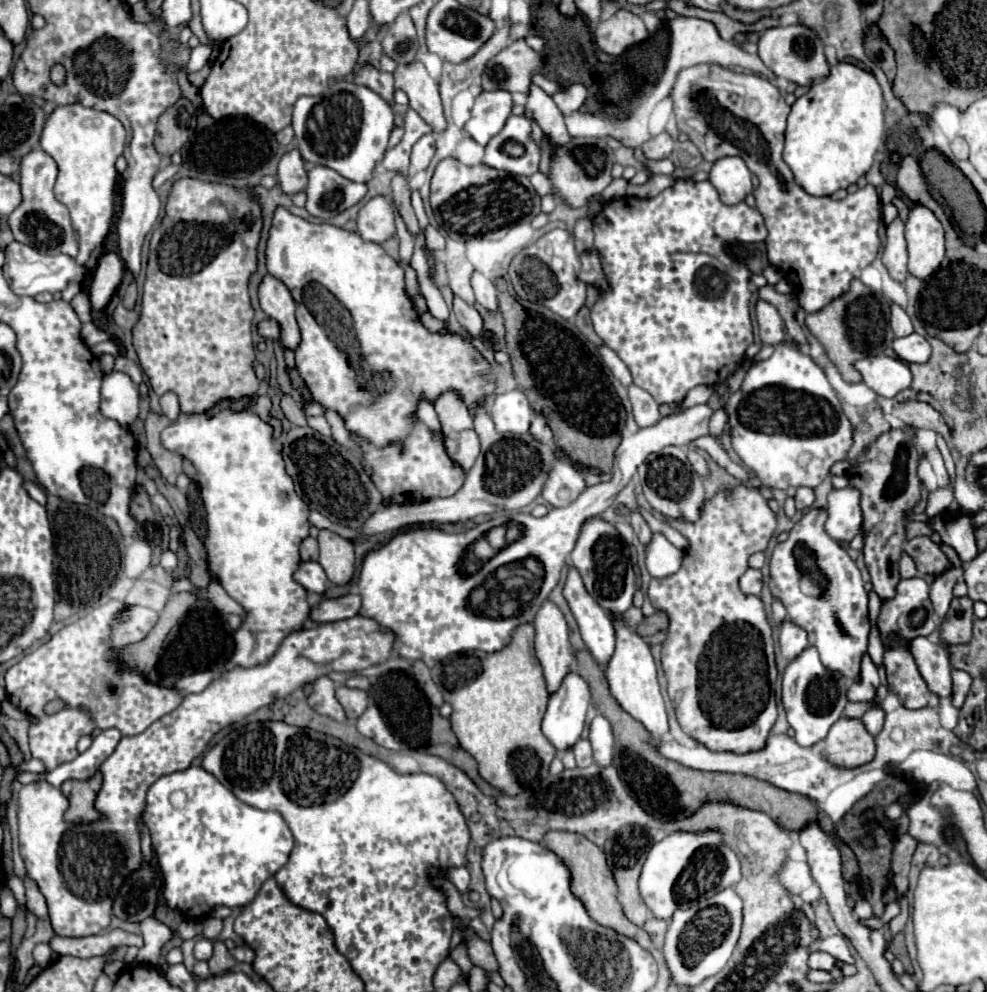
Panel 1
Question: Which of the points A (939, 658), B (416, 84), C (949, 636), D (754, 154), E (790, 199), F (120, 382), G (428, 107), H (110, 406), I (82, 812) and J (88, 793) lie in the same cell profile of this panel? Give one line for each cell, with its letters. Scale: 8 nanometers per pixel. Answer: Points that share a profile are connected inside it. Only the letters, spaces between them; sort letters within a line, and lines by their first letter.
A
B G
C
D E
F H
I J

